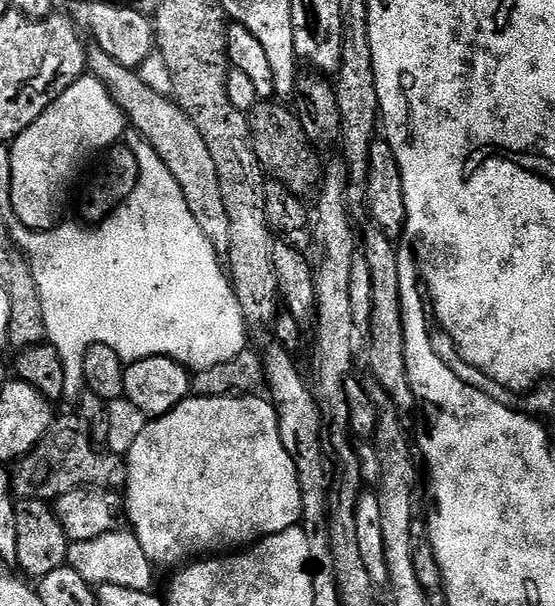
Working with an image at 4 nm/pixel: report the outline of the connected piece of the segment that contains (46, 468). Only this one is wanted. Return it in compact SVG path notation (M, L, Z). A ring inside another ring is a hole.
M57 415L53 419L52 429L42 438L42 442L38 442L30 454L15 461L10 479L13 493L19 499L54 502L75 488L112 488L119 480L121 483L122 460L96 446L79 415Z

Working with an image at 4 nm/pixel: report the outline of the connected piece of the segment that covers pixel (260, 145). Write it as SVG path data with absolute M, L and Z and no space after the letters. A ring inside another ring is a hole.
M260 100L252 107L251 112L247 113L252 145L271 179L281 180L294 195L308 198L322 183L322 160L312 156L316 154L295 111L291 107L283 108L276 103L280 102Z

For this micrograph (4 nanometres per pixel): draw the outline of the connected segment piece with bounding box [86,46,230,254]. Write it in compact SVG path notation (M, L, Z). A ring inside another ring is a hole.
M95 46L87 49L87 71L97 76L106 86L114 102L124 112L127 123L139 132L145 140L154 146L158 158L166 162L166 170L174 174L174 182L182 190L182 198L186 198L186 206L190 206L190 214L194 214L194 222L198 222L202 234L216 247L217 253L227 253L230 246L230 221L226 219L226 206L222 203L222 190L218 182L218 170L214 170L214 158L210 158L210 150L198 134L198 126L190 122L190 118L177 105L175 100L163 92L150 90L135 68L122 66L106 54L106 50Z

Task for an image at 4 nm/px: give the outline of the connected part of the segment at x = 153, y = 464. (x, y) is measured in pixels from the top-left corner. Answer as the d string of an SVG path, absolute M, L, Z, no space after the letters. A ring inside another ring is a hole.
M260 394L192 396L165 416L149 419L128 451L126 484L127 480L126 520L154 566L180 566L205 554L240 550L300 524L298 474L282 446L276 407Z

